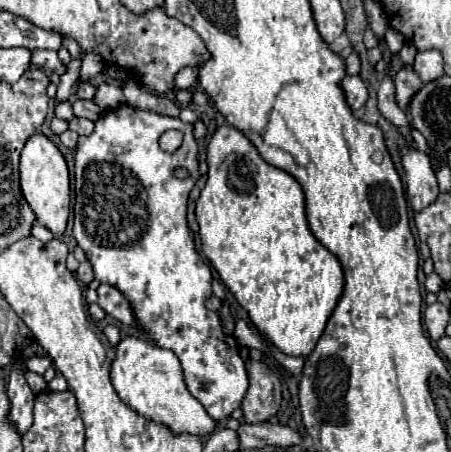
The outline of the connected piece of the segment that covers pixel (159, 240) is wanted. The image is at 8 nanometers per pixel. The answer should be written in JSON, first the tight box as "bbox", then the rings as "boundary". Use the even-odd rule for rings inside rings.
{"bbox":[73,104,249,422],"boundary":[[[125,104],[113,110],[105,110],[103,116],[95,122],[93,134],[81,136],[77,144],[73,234],[95,270],[95,278],[99,282],[115,286],[117,290],[121,290],[121,294],[125,294],[125,298],[133,306],[137,326],[157,346],[173,350],[177,354],[185,372],[185,384],[189,392],[205,406],[209,416],[221,422],[229,418],[237,406],[241,406],[249,382],[245,362],[239,356],[237,340],[223,332],[219,314],[205,308],[205,302],[211,296],[211,270],[205,262],[201,262],[185,218],[187,198],[199,176],[201,174],[197,164],[197,142],[193,138],[193,124]],[[169,128],[177,128],[183,132],[183,144],[175,152],[163,152],[157,142],[159,136]],[[177,166],[185,166],[191,176],[187,180],[175,178],[173,170]]]}

